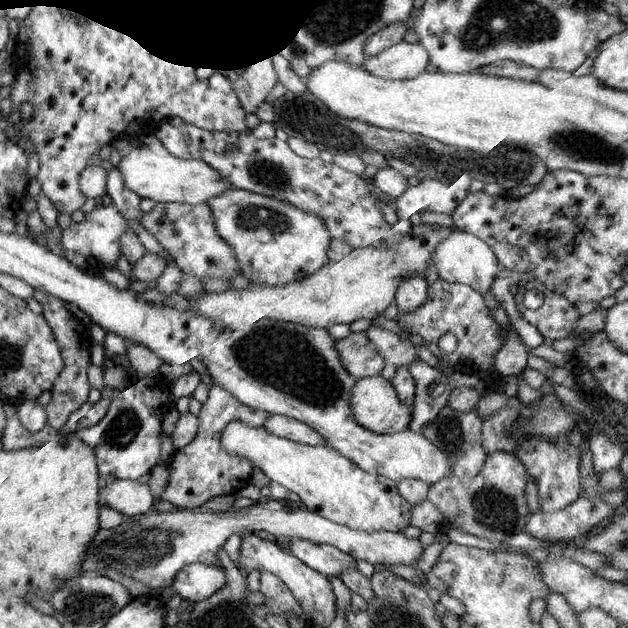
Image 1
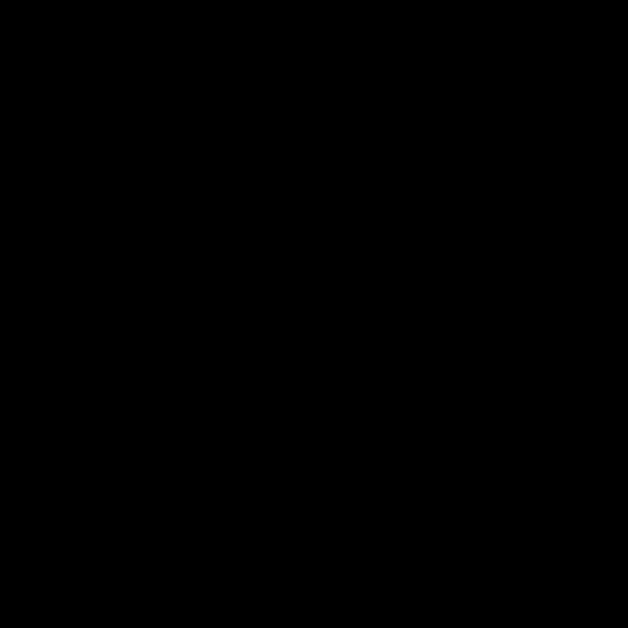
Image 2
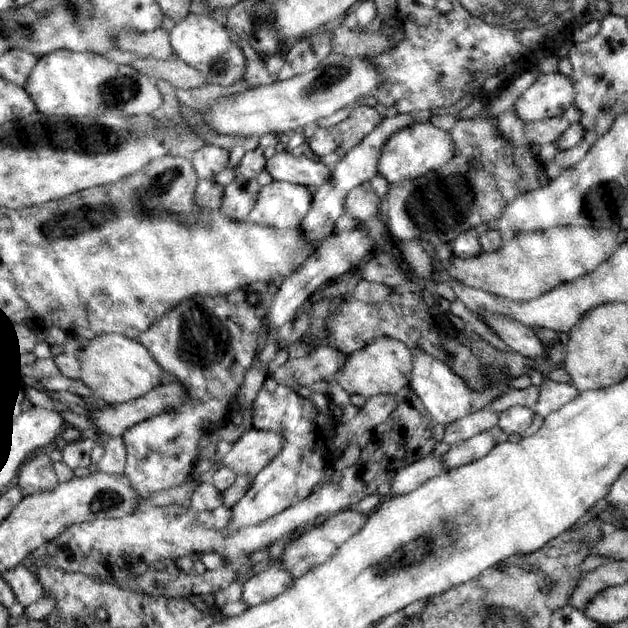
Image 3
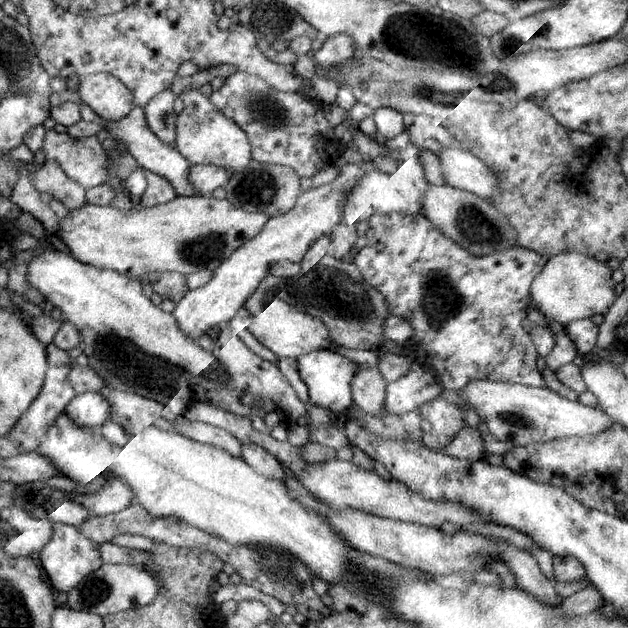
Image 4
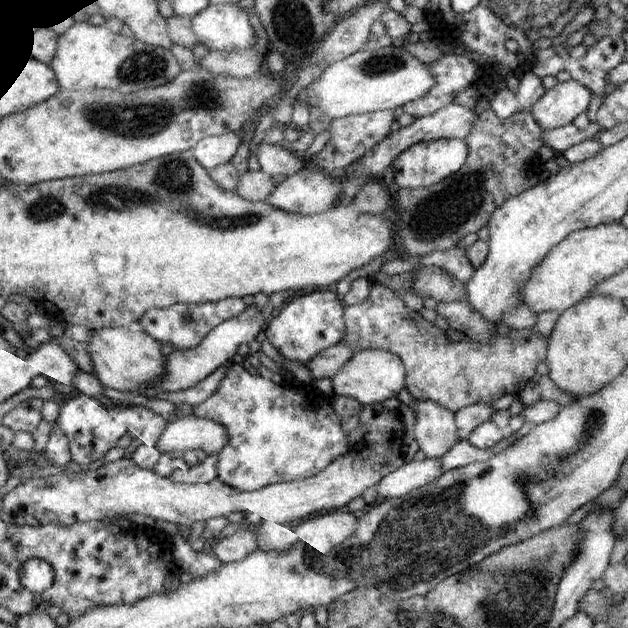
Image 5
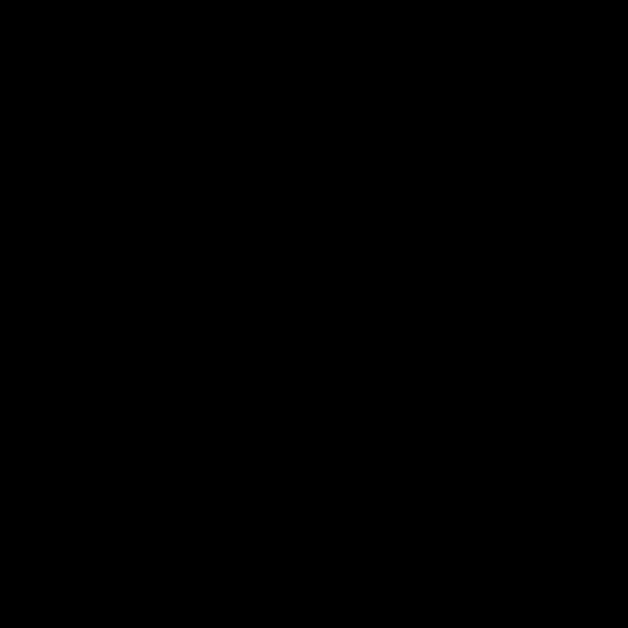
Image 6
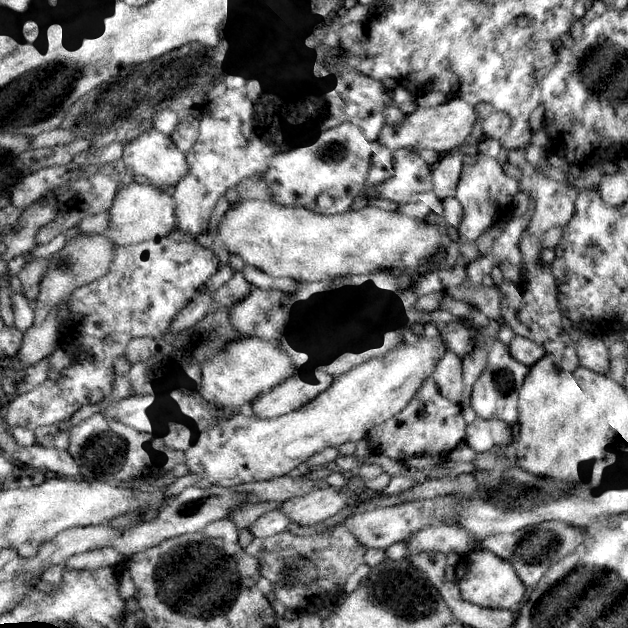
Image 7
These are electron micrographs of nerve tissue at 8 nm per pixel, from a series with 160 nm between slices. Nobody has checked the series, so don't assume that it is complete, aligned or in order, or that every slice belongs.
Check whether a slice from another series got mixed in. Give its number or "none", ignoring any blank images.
none

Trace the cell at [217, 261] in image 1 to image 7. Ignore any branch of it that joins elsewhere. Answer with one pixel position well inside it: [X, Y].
[410, 175]

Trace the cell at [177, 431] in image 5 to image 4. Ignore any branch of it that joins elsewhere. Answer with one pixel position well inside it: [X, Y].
[327, 375]

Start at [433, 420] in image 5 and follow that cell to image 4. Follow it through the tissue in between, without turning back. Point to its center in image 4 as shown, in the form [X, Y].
[286, 237]

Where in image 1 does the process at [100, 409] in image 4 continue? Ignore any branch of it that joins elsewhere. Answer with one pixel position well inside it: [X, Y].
[130, 496]

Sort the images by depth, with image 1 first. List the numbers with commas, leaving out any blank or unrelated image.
1, 7, 4, 3, 5

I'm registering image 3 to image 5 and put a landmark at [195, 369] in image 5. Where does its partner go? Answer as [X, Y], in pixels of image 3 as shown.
[216, 385]

